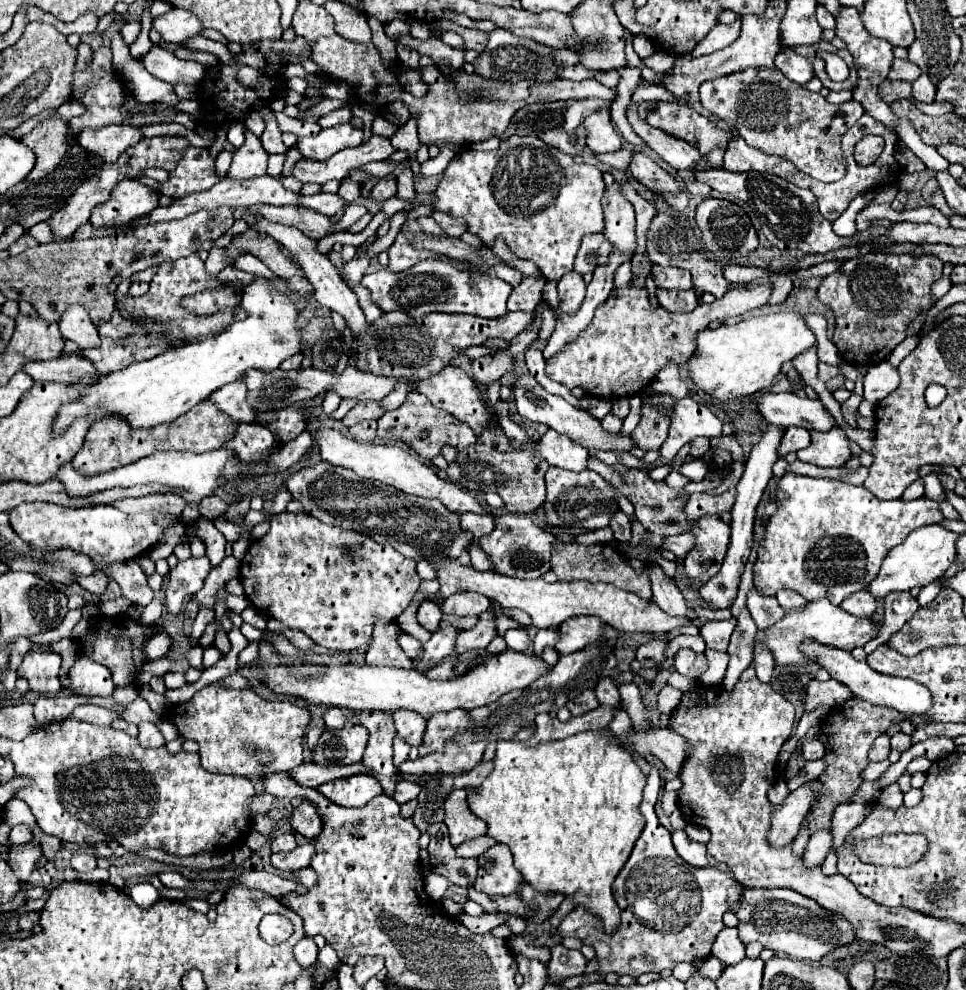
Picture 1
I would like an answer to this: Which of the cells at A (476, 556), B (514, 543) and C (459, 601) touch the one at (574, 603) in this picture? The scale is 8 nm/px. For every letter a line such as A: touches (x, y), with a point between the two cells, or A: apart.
A: touches (479, 570)
B: touches (516, 577)
C: touches (472, 591)

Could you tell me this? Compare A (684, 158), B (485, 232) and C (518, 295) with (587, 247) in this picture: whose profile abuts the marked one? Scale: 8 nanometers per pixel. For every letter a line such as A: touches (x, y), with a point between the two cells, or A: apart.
A: apart
B: touches (580, 244)
C: apart

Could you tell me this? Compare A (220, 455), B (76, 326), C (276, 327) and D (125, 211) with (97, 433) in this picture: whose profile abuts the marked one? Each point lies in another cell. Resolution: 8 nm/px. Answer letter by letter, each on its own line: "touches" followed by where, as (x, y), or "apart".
A: touches (141, 459)
B: apart
C: touches (154, 426)
D: apart

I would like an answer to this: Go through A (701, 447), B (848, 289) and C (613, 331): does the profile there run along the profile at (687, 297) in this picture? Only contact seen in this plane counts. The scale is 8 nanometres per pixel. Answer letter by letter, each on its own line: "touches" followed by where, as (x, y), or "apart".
A: apart
B: apart
C: touches (679, 312)

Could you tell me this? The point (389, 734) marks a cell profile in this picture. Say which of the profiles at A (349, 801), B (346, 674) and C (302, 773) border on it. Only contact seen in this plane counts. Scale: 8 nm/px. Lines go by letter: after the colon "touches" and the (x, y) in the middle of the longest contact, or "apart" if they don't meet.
A: touches (379, 783)
B: touches (367, 709)
C: touches (368, 767)

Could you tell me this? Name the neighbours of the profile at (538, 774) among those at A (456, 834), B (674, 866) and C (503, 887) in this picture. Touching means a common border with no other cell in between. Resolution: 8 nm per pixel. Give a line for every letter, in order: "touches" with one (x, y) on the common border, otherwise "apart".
A: touches (476, 815)
B: touches (618, 874)
C: touches (513, 859)

